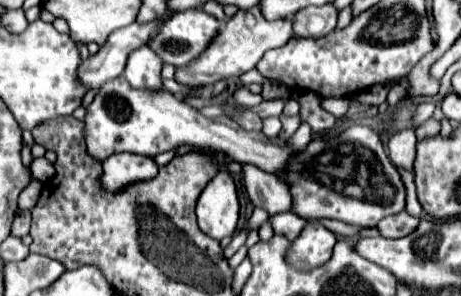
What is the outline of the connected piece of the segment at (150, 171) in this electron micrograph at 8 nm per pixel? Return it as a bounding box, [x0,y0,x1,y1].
[103,153,157,191]

